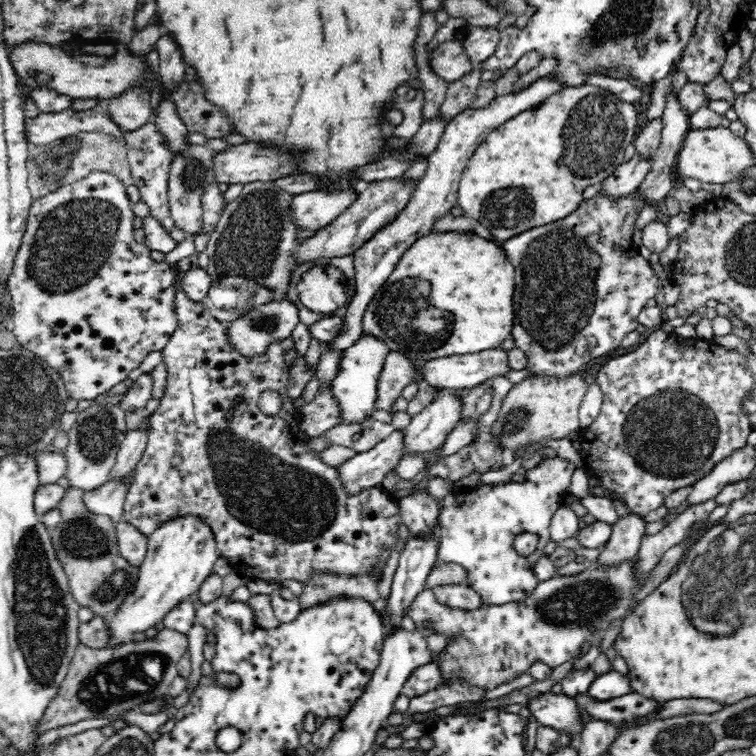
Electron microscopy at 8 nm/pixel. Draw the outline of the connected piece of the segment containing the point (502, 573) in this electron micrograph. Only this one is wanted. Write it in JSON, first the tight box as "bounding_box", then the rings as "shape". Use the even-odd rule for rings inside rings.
{"bounding_box":[437,456,574,604],"shape":[[[556,456],[551,459],[546,458],[542,460],[537,467],[526,472],[527,479],[523,483],[510,481],[506,483],[480,485],[474,490],[466,492],[448,492],[443,499],[439,500],[439,530],[437,538],[439,541],[439,549],[437,552],[438,561],[441,563],[454,562],[454,564],[460,564],[460,566],[463,566],[467,572],[469,587],[473,588],[478,594],[480,594],[481,604],[508,604],[508,602],[522,602],[522,600],[526,600],[526,598],[534,592],[534,588],[538,586],[538,578],[536,578],[536,573],[534,573],[534,566],[536,566],[536,562],[538,562],[539,558],[545,556],[544,548],[546,548],[546,544],[548,544],[551,539],[549,526],[552,515],[563,505],[563,496],[570,488],[570,479],[574,471],[574,464],[571,464],[566,459]],[[521,532],[530,532],[538,535],[538,546],[536,546],[536,550],[534,550],[530,556],[520,556],[513,547],[515,536]]]}

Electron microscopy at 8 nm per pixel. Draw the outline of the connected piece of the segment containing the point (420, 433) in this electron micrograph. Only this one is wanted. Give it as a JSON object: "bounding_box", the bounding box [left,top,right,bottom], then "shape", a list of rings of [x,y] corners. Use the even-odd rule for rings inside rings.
{"bounding_box":[403,389,461,456],"shape":[[[450,389],[439,390],[428,406],[411,418],[405,428],[403,456],[426,456],[441,447],[461,421],[461,396]]]}

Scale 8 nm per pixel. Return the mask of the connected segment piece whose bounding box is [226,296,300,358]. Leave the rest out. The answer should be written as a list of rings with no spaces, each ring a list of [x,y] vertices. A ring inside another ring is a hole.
[[[284,297],[279,303],[278,301],[268,301],[259,307],[256,307],[253,312],[244,313],[241,317],[234,320],[232,324],[227,324],[228,341],[235,346],[242,356],[252,358],[252,356],[260,356],[267,352],[268,346],[272,342],[285,340],[292,335],[296,325],[300,322],[298,316],[298,308],[292,305],[288,297]]]

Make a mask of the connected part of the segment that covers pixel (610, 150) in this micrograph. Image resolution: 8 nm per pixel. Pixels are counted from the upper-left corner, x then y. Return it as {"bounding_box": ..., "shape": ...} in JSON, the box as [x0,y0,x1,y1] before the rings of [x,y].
{"bounding_box":[458,84,639,242],"shape":[[[582,84],[578,87],[566,87],[558,92],[552,92],[542,104],[534,106],[520,114],[516,114],[510,120],[501,124],[496,130],[488,134],[486,140],[477,146],[472,158],[468,161],[467,167],[464,169],[462,178],[460,179],[460,188],[458,190],[458,206],[464,209],[465,215],[476,220],[485,228],[490,230],[492,236],[500,242],[512,239],[532,228],[538,226],[546,226],[556,223],[556,220],[564,220],[566,216],[572,215],[572,212],[579,208],[583,202],[583,192],[589,186],[599,186],[604,179],[607,179],[617,166],[624,163],[624,150],[628,144],[633,144],[636,137],[636,127],[638,127],[639,118],[636,108],[632,103],[620,101],[613,93],[601,87],[594,85]]]}

